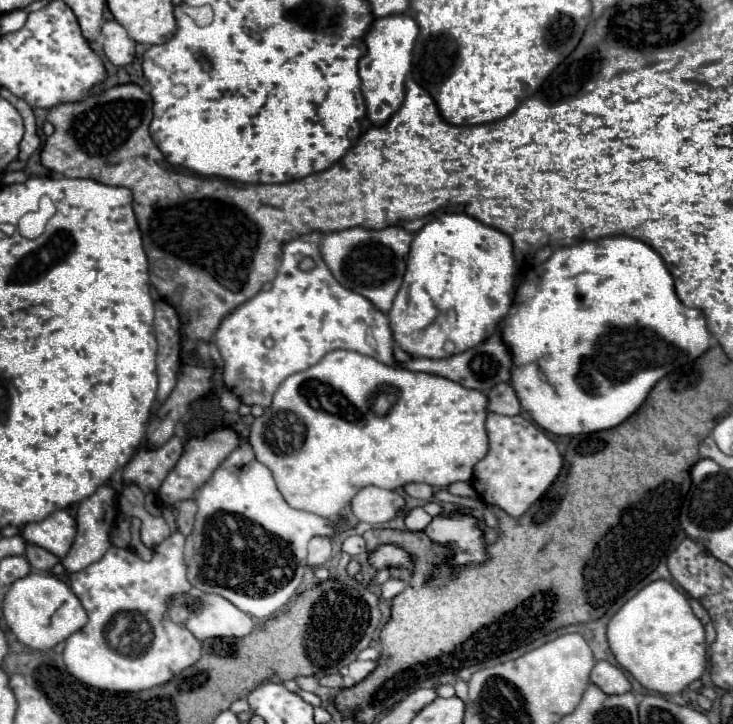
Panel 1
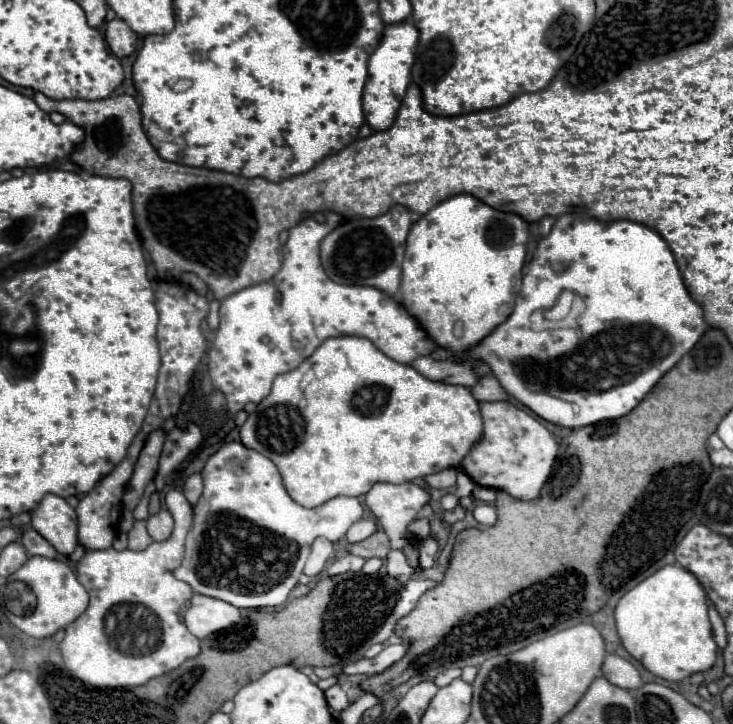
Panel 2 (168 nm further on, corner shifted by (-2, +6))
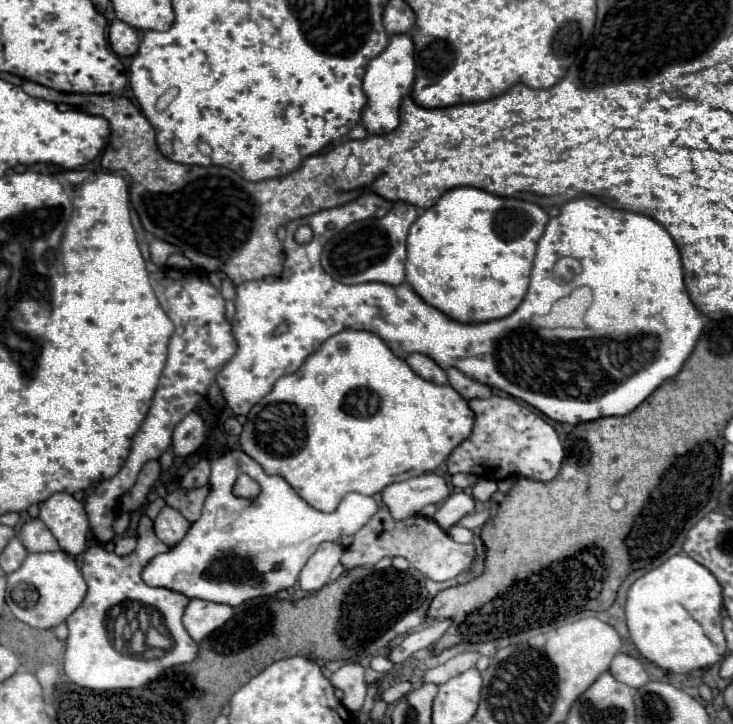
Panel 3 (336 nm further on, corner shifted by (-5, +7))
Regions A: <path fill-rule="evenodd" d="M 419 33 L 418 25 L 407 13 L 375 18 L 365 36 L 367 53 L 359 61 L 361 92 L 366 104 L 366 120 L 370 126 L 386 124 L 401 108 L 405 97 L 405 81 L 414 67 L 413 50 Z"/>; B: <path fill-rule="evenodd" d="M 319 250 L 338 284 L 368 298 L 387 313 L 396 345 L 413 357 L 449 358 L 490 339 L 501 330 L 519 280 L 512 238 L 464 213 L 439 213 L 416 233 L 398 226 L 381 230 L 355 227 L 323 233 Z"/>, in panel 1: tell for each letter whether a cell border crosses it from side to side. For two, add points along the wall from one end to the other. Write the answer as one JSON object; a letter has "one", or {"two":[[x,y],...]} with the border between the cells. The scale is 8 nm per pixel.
{"A":"one","B":{"two":[[413,233],[405,261],[402,281],[387,313]]}}

